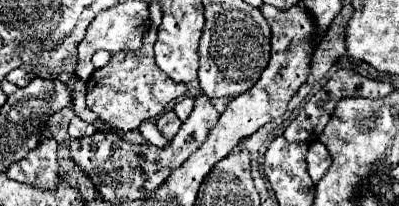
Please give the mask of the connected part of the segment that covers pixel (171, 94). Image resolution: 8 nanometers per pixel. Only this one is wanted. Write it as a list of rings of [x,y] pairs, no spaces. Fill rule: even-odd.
[[[150,27],[143,35],[143,45],[139,51],[115,53],[111,61],[97,69],[87,81],[87,105],[109,125],[115,125],[123,131],[133,131],[143,121],[153,121],[171,101],[183,97],[189,91],[185,83],[175,83],[157,67],[154,55],[156,40],[157,29]]]

